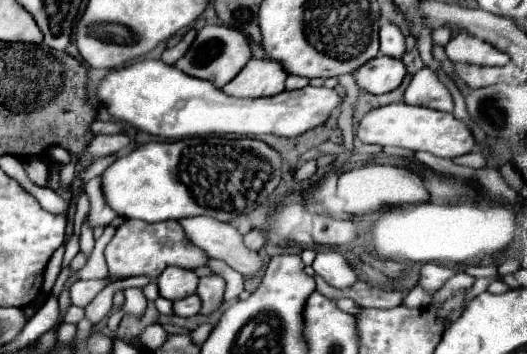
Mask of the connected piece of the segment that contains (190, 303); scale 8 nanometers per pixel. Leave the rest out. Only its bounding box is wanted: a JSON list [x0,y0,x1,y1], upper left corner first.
[172,295,200,317]

